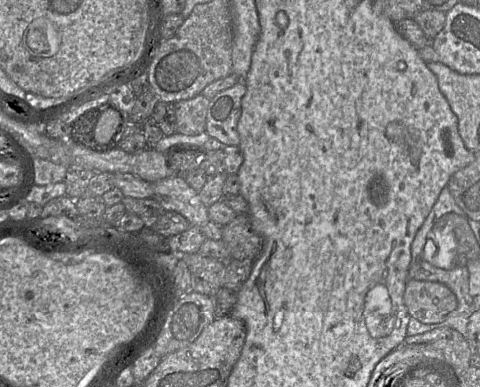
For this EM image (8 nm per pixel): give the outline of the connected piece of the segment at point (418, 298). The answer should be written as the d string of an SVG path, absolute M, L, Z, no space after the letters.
M414 279L406 283L404 302L410 316L424 324L442 322L458 307L455 293L446 285Z

